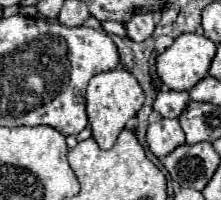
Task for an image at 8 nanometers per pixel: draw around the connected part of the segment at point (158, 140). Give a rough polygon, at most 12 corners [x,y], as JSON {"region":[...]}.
{"region":[[160,118],[148,126],[148,150],[164,158],[184,144],[178,120]]}

